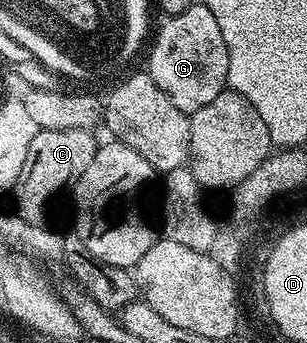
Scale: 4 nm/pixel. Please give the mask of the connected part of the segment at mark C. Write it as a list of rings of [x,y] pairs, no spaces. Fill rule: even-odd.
[[[39,129],[32,143],[28,147],[28,159],[22,168],[22,176],[18,181],[18,209],[17,216],[30,224],[45,226],[47,224],[46,216],[54,209],[54,204],[58,201],[58,196],[69,187],[70,184],[81,182],[84,171],[88,171],[88,163],[96,155],[100,144],[99,138],[94,138],[95,134],[88,129],[69,129],[68,131],[48,131]]]

